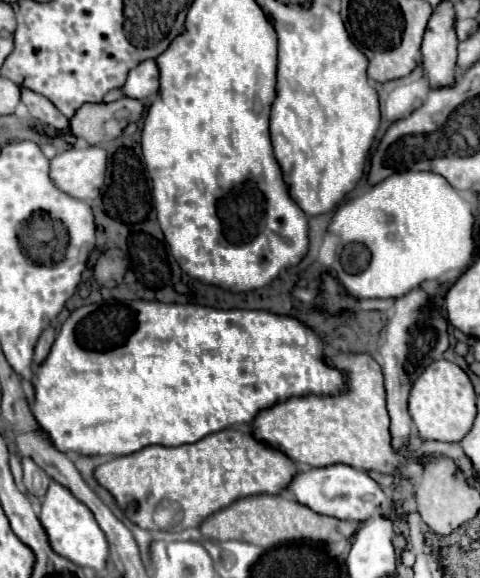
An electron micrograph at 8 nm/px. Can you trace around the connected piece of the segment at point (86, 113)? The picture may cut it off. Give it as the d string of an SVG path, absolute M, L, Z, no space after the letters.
M121 98L113 104L85 104L69 120L69 132L89 144L107 144L117 138L127 122L141 116L143 102Z

